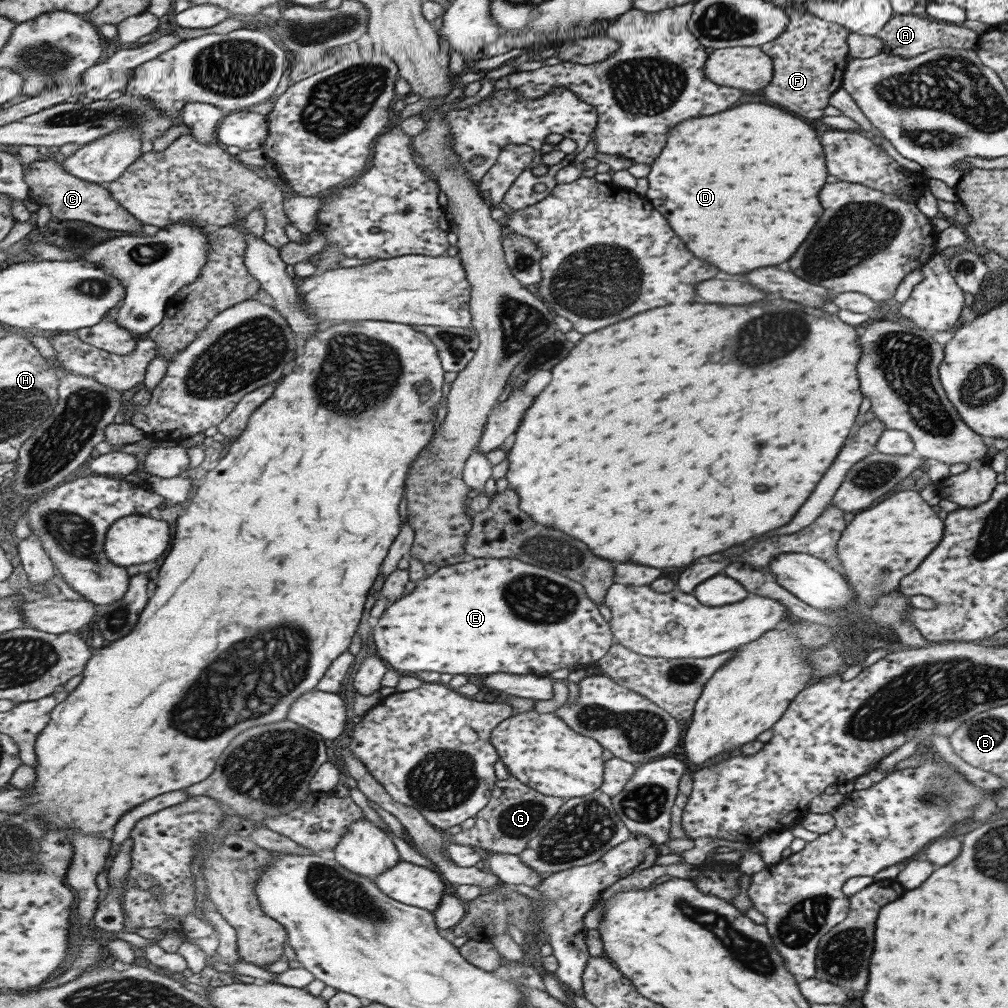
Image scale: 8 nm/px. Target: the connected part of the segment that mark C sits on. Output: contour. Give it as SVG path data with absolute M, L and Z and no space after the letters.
M51 156L48 159L37 159L28 166L25 180L30 188L29 198L38 205L47 206L52 216L60 220L83 220L107 230L125 230L125 232L142 233L143 222L109 192L106 186L92 183L65 170L62 163Z

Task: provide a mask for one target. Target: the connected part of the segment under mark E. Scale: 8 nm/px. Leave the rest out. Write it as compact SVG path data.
M476 557L439 570L431 578L423 580L413 594L395 602L381 616L372 639L377 646L375 653L391 669L452 675L507 672L538 677L559 668L567 669L567 666L600 660L614 640L608 622L599 615L597 604L577 581L519 559Z

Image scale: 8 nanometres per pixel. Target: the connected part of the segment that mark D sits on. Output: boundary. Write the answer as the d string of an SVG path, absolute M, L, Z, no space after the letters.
M739 104L735 108L729 108L725 112L717 112L713 116L699 116L693 120L681 121L676 124L677 128L666 132L666 139L659 156L650 164L649 172L645 176L648 185L644 197L653 205L653 208L667 220L671 230L681 238L681 242L693 252L693 256L713 264L715 268L727 272L727 274L745 274L749 270L761 268L761 266L775 266L779 262L785 262L787 258L793 256L797 246L805 240L809 234L811 226L817 222L821 214L821 206L817 200L817 192L825 182L825 160L823 160L823 150L819 144L819 138L813 128L809 128L805 122L793 118L785 110L779 110L769 104Z

